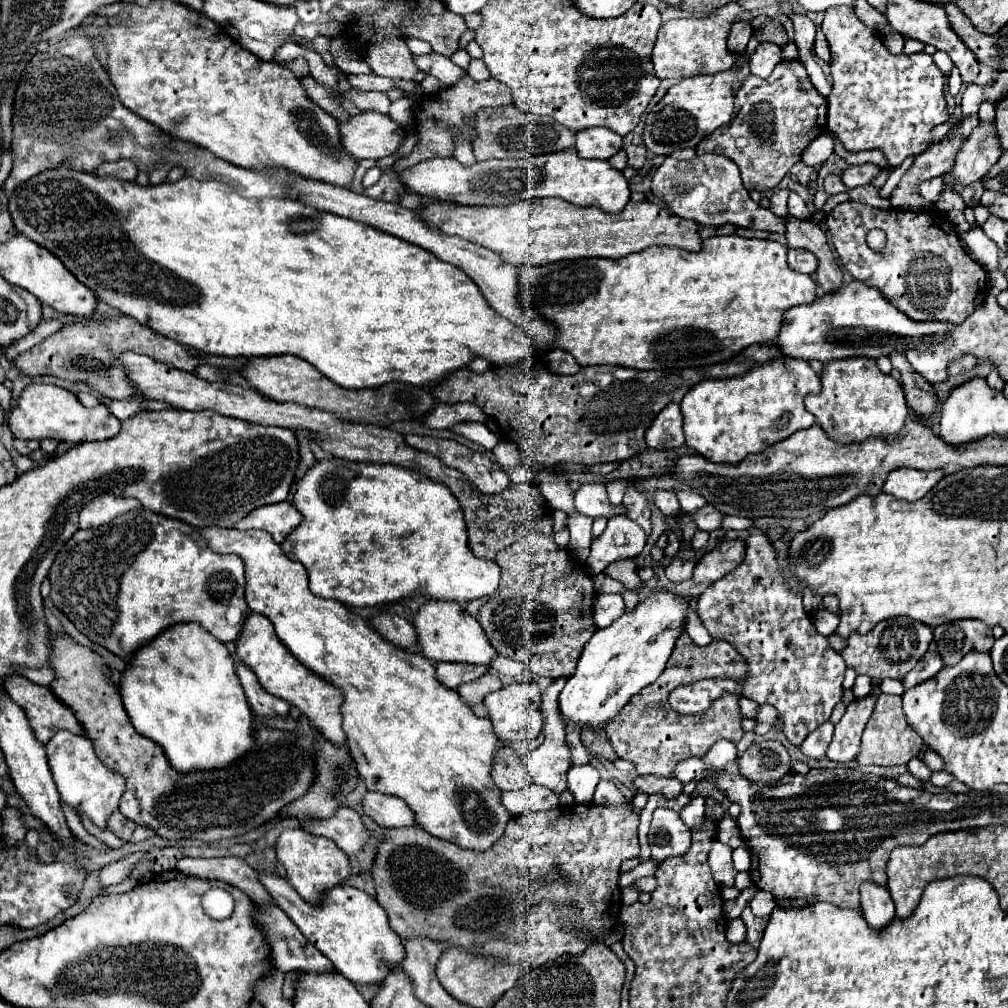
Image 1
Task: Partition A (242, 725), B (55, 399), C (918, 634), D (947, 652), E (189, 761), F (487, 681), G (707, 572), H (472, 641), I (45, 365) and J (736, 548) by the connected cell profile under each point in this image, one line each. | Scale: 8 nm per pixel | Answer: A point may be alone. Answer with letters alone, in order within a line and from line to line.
A E
B
C
D
F
G J
H
I

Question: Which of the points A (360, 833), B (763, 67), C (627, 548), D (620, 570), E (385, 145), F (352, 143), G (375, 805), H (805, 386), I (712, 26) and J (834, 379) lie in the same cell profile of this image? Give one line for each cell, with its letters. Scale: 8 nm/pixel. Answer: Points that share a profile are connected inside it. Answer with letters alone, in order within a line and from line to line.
A
B
C
D
E F
G
H
I
J

